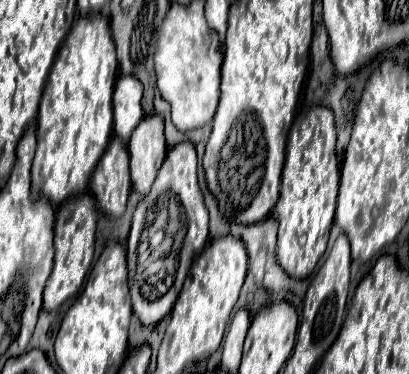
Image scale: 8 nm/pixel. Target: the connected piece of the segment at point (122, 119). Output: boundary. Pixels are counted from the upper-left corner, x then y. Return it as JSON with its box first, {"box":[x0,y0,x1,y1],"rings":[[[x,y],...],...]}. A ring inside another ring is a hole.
{"box":[113,76,145,144],"rings":[[[119,76],[113,94],[113,114],[115,114],[113,126],[115,134],[125,144],[129,142],[131,132],[145,116],[141,108],[141,96],[143,96],[143,86],[135,76]]]}

